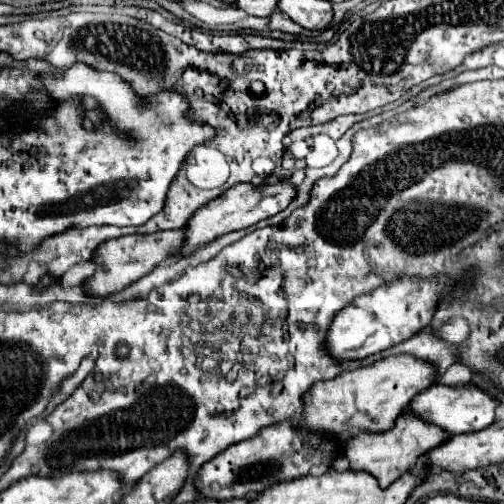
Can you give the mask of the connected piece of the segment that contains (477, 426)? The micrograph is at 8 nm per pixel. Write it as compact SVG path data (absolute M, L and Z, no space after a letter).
M433 385L427 391L419 393L411 405L407 407L409 411L413 411L415 415L419 415L421 419L439 425L441 429L445 429L451 435L457 433L473 433L473 431L481 431L485 427L489 427L495 421L495 407L499 405L499 401L489 395L487 391L483 391L481 387L473 385L457 385L457 387L449 387L449 385Z

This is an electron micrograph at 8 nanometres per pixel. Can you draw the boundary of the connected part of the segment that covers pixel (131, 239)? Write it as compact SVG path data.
M183 227L171 229L171 231L159 231L159 233L151 233L151 235L127 235L127 237L107 241L99 247L99 251L95 255L97 271L91 279L85 281L85 289L93 297L105 297L105 295L117 293L117 291L125 289L127 285L131 285L133 281L137 281L139 277L143 277L145 273L153 271L161 261L177 257L183 243L185 243Z

